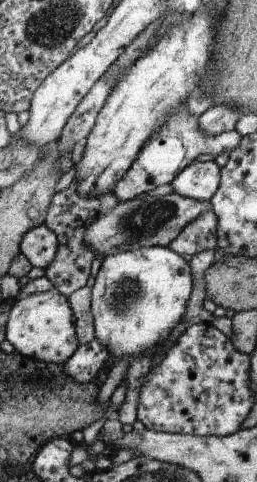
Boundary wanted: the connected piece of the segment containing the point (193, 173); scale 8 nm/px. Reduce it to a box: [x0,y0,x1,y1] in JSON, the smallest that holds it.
[169,160,221,202]

